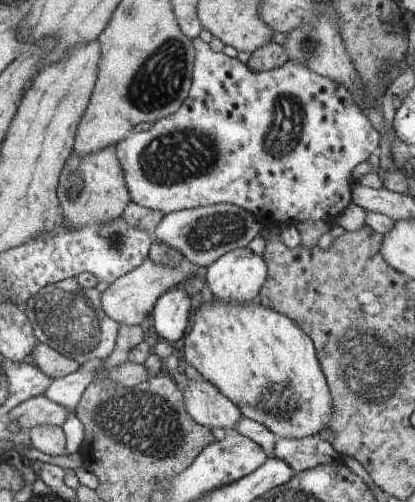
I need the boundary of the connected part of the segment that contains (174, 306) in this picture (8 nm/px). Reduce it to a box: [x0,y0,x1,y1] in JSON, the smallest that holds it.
[152,289,191,343]

